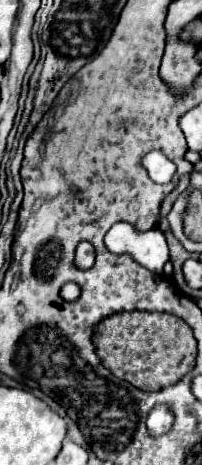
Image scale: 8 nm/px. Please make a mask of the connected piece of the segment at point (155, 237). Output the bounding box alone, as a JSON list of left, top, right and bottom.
[104,224,170,274]

